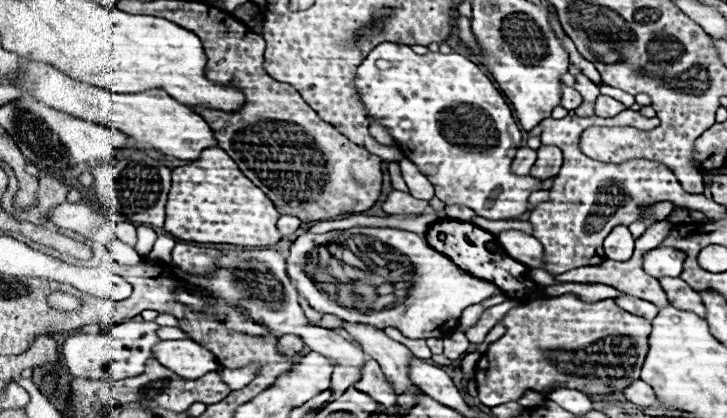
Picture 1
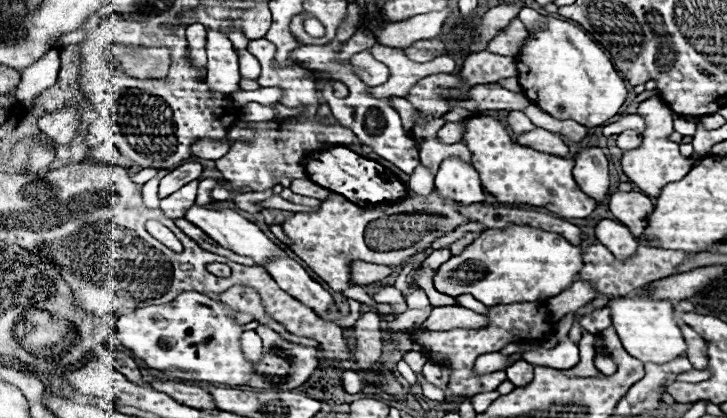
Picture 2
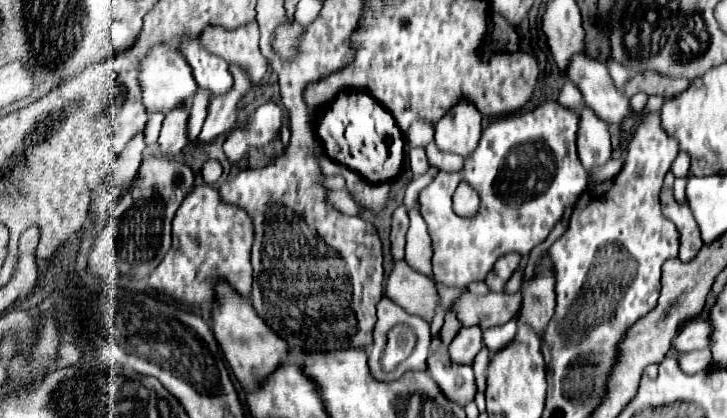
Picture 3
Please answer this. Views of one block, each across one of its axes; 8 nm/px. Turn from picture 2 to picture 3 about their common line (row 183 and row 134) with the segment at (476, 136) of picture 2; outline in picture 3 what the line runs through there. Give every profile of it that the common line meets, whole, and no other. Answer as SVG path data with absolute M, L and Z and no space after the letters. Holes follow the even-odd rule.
M546 102L534 110L498 118L482 132L476 150L466 158L460 172L436 174L436 178L420 192L420 214L426 220L428 234L432 238L432 272L436 282L454 288L466 288L470 282L484 280L496 258L504 252L532 252L534 246L548 238L564 210L570 208L588 188L588 172L582 168L582 162L576 154L576 130L576 112L566 110L556 102ZM462 180L468 182L480 196L480 208L472 218L460 218L452 210L452 196Z

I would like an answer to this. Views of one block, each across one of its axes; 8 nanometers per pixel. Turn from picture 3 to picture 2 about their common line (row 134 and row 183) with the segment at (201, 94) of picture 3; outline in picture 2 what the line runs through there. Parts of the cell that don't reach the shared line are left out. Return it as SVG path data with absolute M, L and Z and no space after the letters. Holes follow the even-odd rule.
M198 180L186 184L184 188L176 190L168 198L162 198L160 200L160 210L166 216L170 216L172 220L182 218L186 214L186 208L190 208L190 204L194 204L194 200L196 200L196 188L198 188Z

